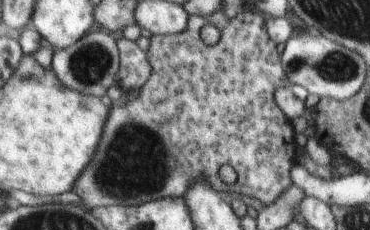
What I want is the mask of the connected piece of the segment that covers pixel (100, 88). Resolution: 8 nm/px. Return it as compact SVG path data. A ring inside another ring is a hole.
M91 30L69 47L54 49L52 70L55 75L73 91L102 97L117 81L120 55L116 40L107 31Z

